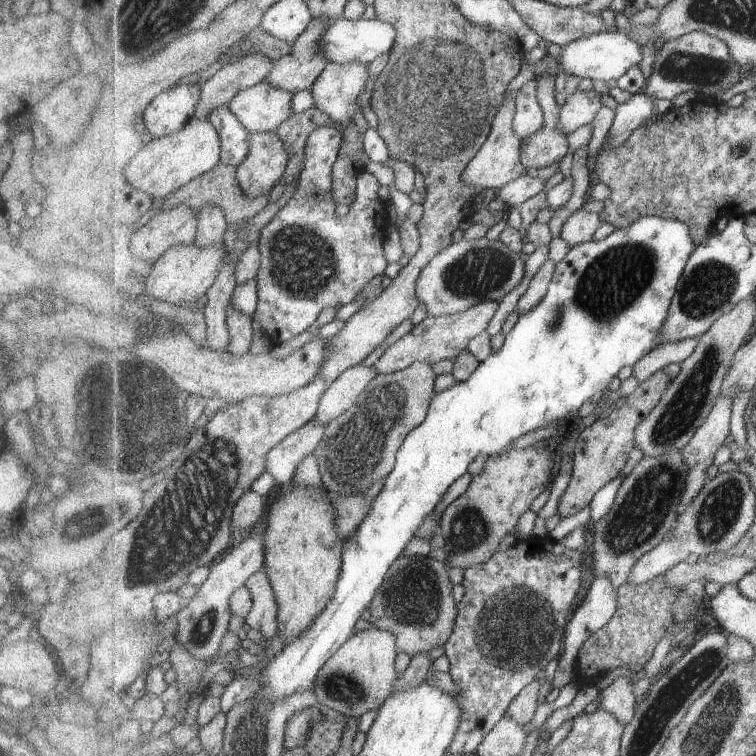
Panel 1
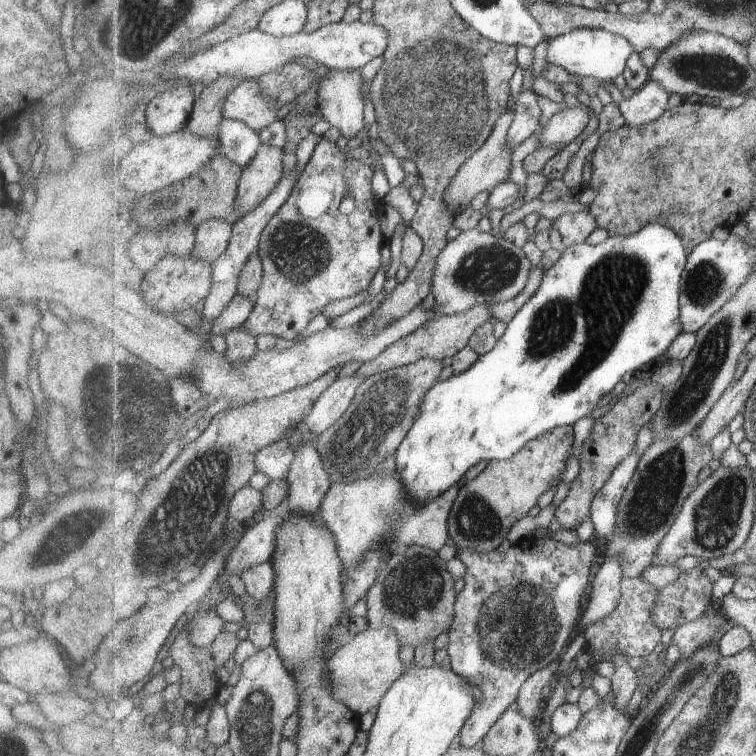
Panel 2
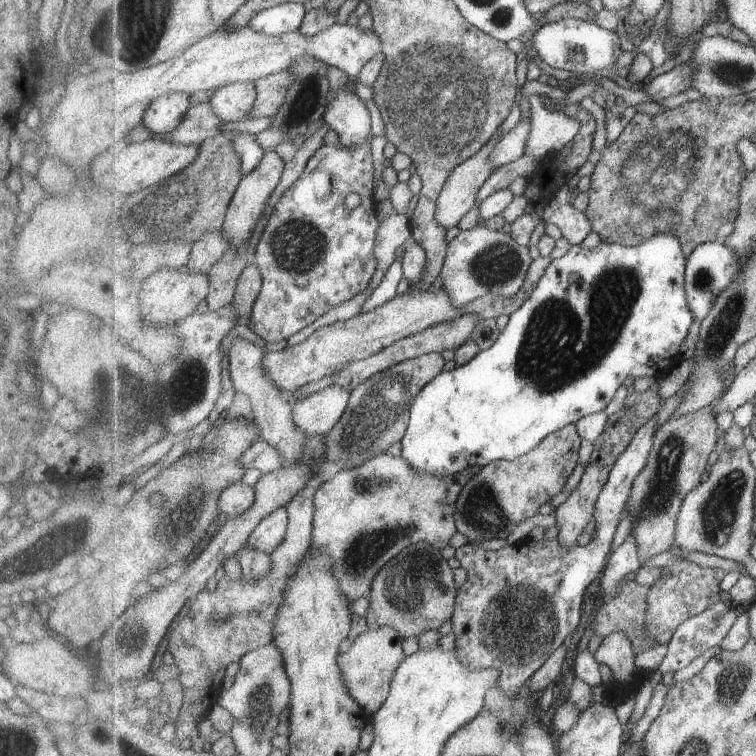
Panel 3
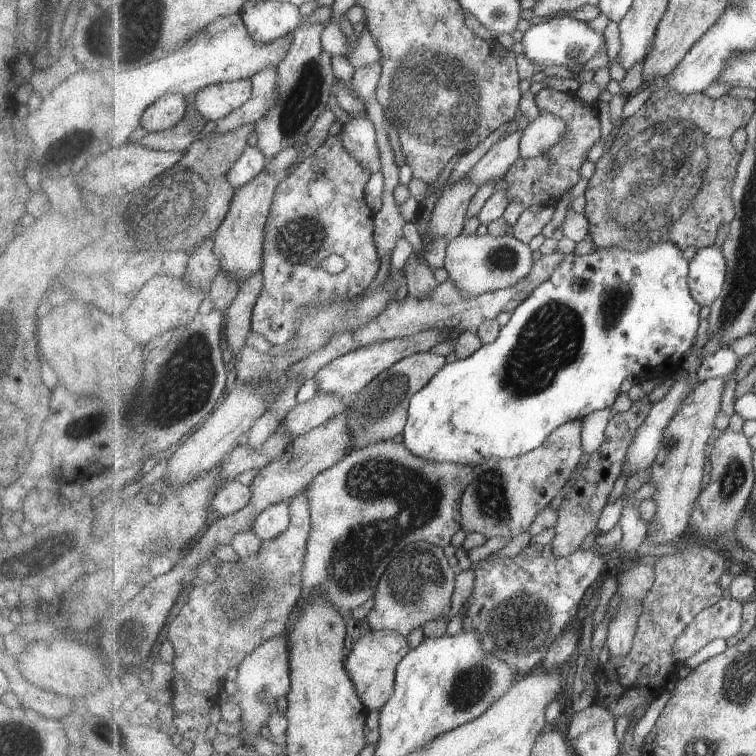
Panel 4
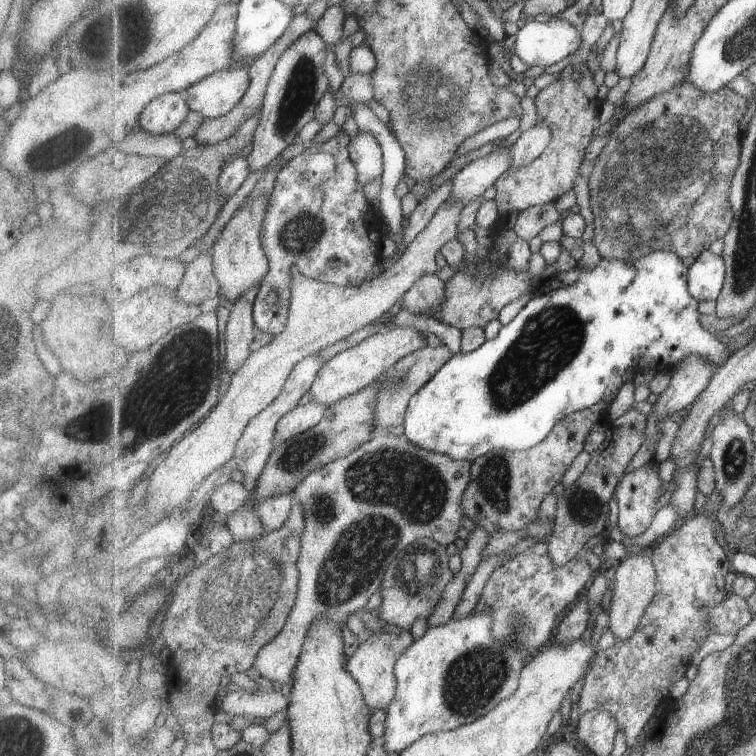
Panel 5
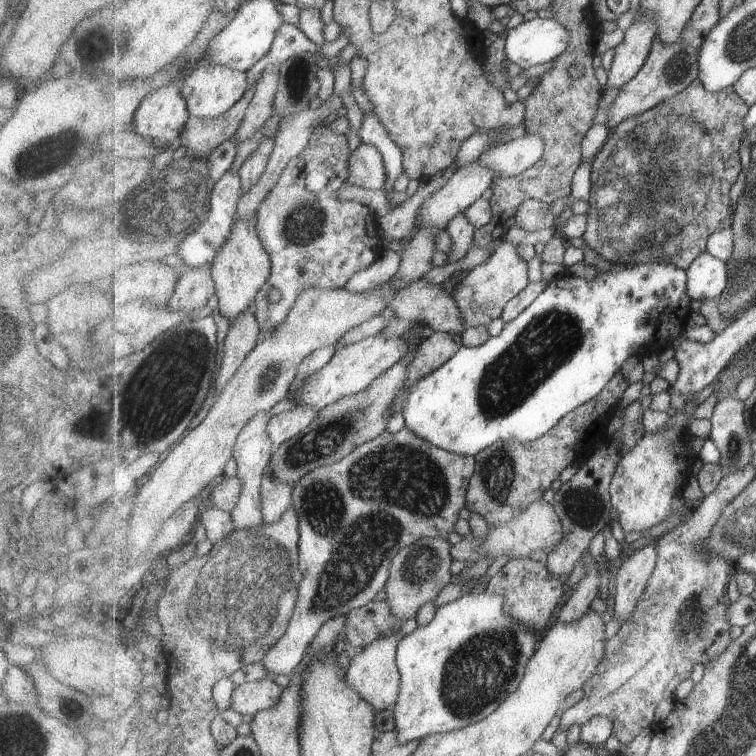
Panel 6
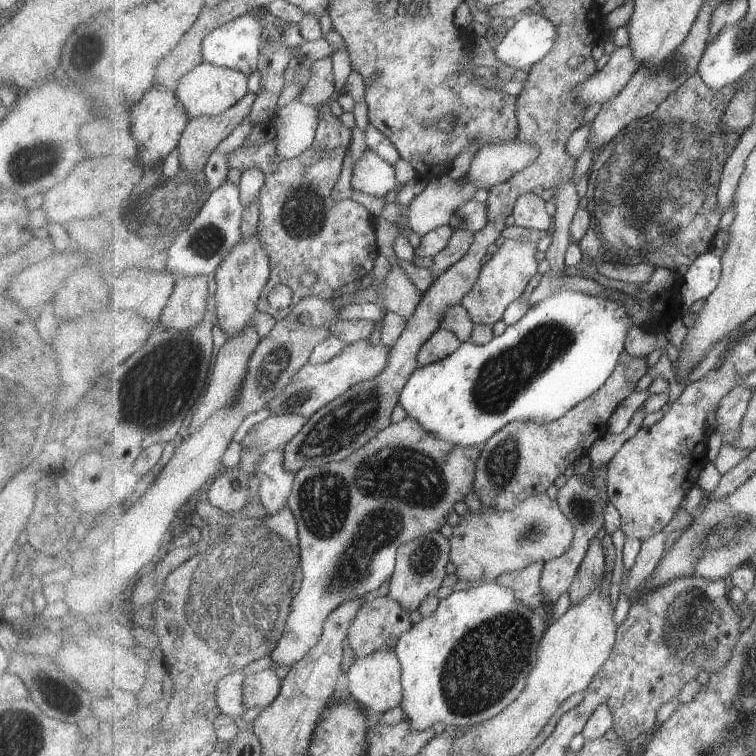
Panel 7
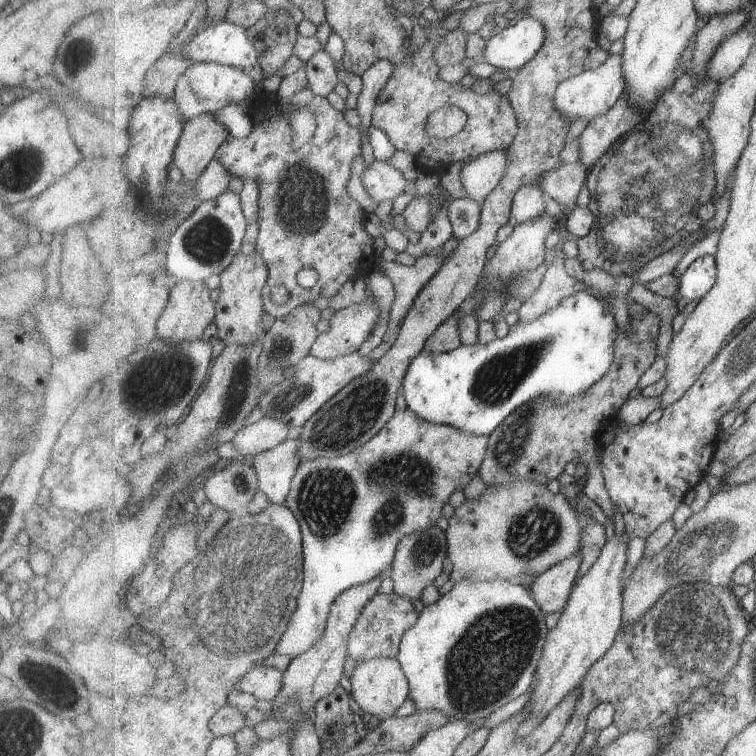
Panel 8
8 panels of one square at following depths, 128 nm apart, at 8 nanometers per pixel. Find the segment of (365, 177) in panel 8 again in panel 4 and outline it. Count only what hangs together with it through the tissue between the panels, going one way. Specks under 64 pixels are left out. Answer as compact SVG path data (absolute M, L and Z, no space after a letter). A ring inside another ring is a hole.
M362 111L355 116L350 114L350 120L343 125L341 134L347 152L372 174L379 172L381 156L377 146L377 132L366 112Z

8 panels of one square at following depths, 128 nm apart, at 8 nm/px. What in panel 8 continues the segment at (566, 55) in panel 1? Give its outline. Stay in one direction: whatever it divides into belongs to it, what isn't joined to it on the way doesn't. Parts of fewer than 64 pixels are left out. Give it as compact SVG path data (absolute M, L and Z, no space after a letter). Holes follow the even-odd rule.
M520 15L509 28L497 30L485 48L485 62L500 69L522 69L546 43L546 26L535 17Z

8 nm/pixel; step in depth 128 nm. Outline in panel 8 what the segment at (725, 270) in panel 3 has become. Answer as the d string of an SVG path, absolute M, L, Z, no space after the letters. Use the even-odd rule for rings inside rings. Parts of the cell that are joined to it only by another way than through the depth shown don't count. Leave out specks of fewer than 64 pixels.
M705 255L693 261L680 276L676 306L685 310L689 302L701 300L718 282L716 255Z

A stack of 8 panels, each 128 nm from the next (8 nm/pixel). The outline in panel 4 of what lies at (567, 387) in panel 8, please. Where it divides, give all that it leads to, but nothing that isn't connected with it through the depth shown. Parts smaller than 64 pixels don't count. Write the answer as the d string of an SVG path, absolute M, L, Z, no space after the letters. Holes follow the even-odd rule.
M663 242L663 244L652 245L644 252L634 252L624 248L610 248L596 250L596 252L579 256L579 254L567 254L563 264L557 268L556 272L543 282L513 313L507 326L503 327L499 338L492 344L484 346L469 356L466 360L455 360L447 364L431 380L427 387L417 392L410 399L409 413L406 428L403 430L402 444L414 453L415 456L424 460L437 461L438 463L449 462L475 468L489 458L516 458L523 454L539 449L549 439L550 435L559 426L573 420L586 419L587 416L609 409L613 406L617 396L621 394L621 384L633 376L645 396L649 396L651 391L657 386L659 380L666 380L676 372L683 369L680 365L686 358L687 352L693 348L697 330L699 330L699 310L702 305L694 300L690 290L690 260L684 256L682 249L673 242ZM720 347L719 350L704 356L700 348L700 355L698 358L701 359L701 368L699 381L707 381L719 376L733 376L739 368L739 356L731 350L731 348Z

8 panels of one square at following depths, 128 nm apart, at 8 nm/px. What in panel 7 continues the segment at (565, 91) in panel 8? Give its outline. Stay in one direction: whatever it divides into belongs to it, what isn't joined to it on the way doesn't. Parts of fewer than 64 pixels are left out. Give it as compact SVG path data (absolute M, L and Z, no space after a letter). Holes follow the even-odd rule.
M631 45L617 47L610 55L607 64L592 77L587 79L582 85L578 86L576 97L579 101L586 104L586 107L603 103L614 99L630 82L633 75L639 70L640 60L634 55Z

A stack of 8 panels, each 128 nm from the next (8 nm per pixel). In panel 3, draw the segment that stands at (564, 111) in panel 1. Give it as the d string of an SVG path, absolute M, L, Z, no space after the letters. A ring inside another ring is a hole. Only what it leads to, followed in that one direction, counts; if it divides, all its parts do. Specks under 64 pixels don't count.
M541 94L531 95L529 102L531 133L526 154L537 159L556 156L577 137L581 124L561 110L551 112L542 101Z

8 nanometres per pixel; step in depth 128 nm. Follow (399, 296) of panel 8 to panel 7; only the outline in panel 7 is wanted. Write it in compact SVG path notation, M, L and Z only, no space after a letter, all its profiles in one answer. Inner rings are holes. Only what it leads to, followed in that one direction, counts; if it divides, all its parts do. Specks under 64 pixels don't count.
M457 229L447 248L433 258L434 262L430 271L433 272L435 277L442 275L451 266L457 264L468 253L468 250L471 250L474 240L474 232Z

